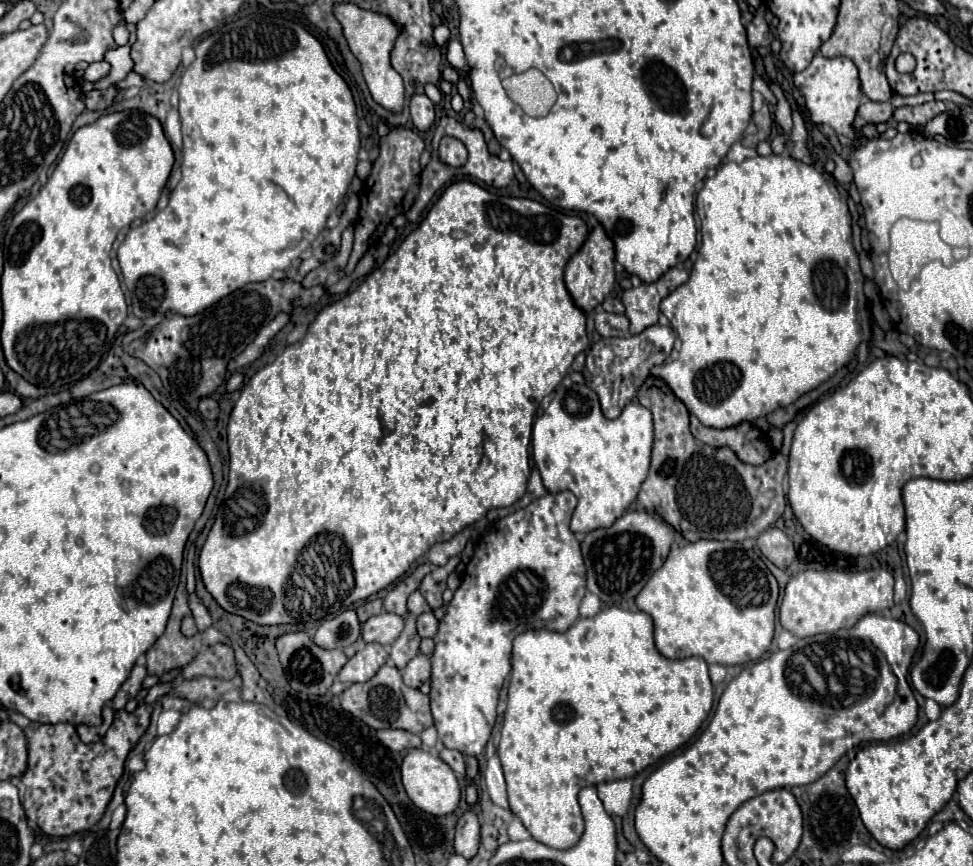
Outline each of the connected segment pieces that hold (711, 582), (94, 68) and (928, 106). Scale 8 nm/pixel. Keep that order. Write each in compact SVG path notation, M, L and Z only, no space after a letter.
M700 539L696 543L688 543L686 547L678 547L672 549L668 559L664 561L664 565L650 577L650 581L646 583L646 587L638 593L636 597L636 605L640 611L648 613L654 619L654 641L658 651L668 657L668 659L686 659L686 657L702 657L708 665L710 663L718 663L718 665L742 665L748 661L756 661L760 659L774 637L774 611L776 611L776 601L778 601L778 583L774 579L774 575L768 571L768 567L764 565L764 561L752 551L746 549L744 543L734 543L734 541L708 541L708 539Z
M98 61L98 63L92 63L92 65L86 69L84 79L90 81L90 83L94 83L94 81L106 77L108 71L110 71L110 63L106 63L106 61Z
M930 101L930 103L924 103L924 105L916 105L916 107L898 107L894 109L894 115L892 119L896 121L906 121L914 127L924 127L930 119L934 119L936 115L940 115L942 111L946 111L944 103L942 101Z

